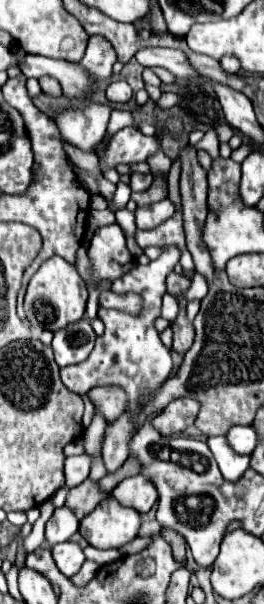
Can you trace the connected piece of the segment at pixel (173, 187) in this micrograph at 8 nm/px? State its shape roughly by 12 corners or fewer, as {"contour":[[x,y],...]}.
{"contour":[[181,160],[169,170],[168,198],[176,210],[181,206],[179,172]]}

